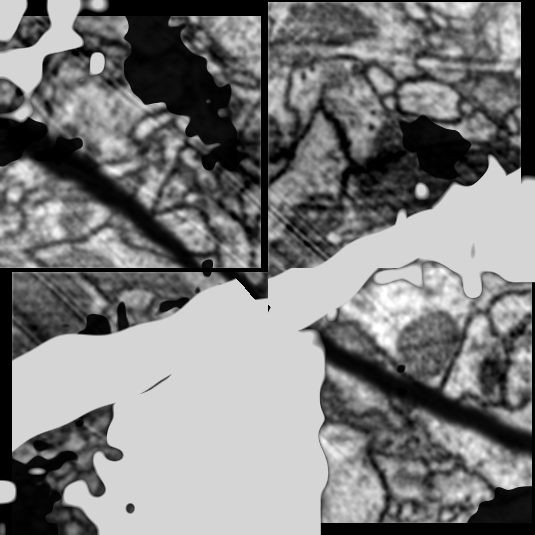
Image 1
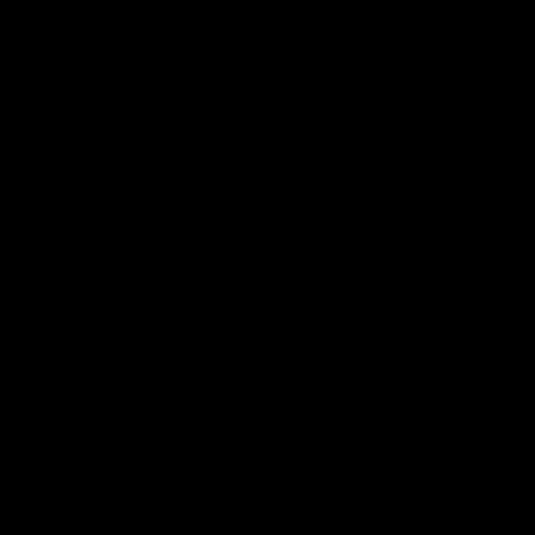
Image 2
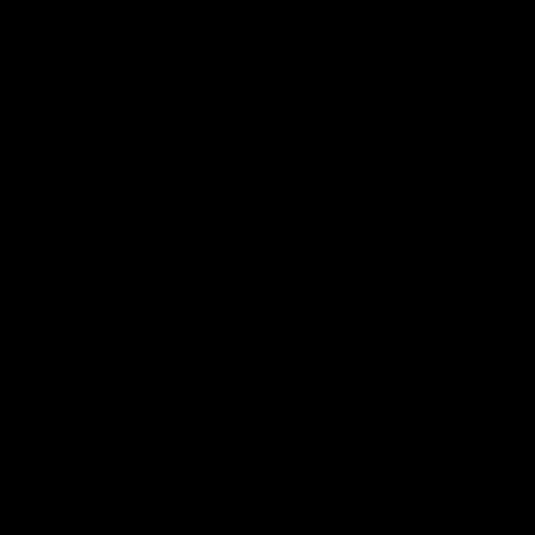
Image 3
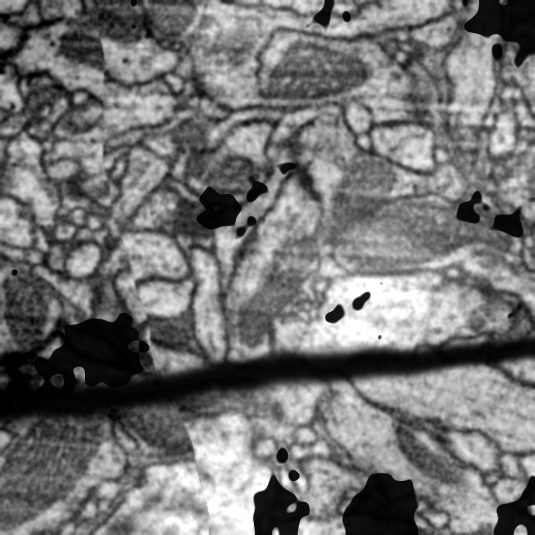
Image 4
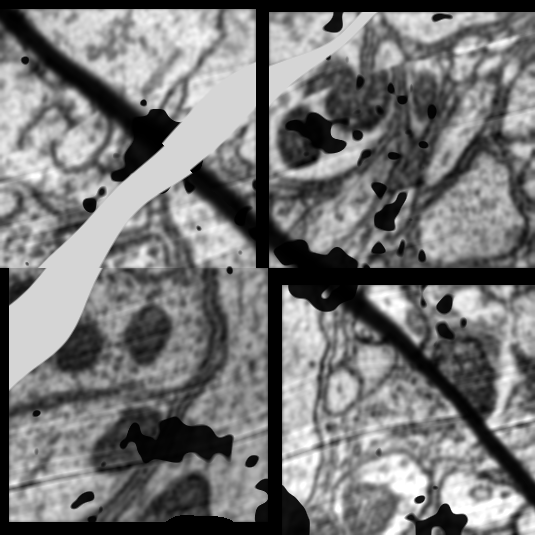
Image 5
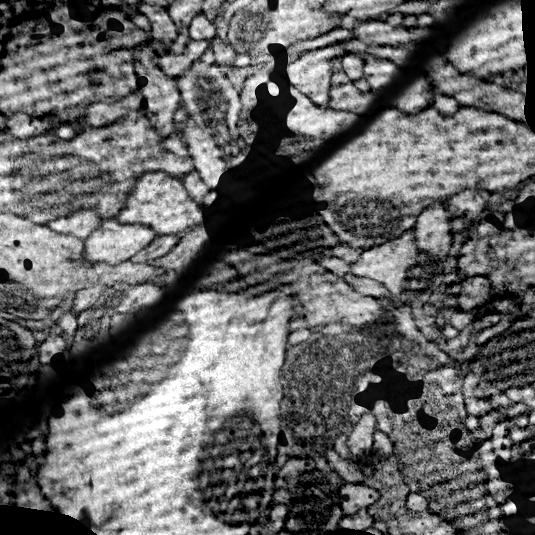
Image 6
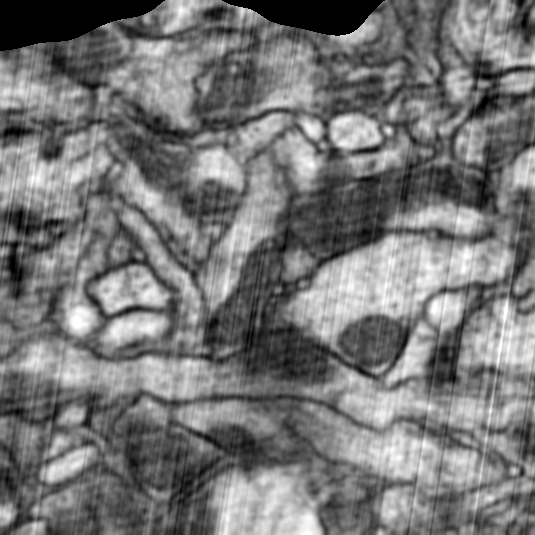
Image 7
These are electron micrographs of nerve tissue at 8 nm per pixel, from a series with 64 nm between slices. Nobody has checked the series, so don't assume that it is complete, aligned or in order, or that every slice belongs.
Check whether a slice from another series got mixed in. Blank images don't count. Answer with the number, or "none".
5

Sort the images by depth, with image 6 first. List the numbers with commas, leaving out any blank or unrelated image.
6, 7, 1, 4

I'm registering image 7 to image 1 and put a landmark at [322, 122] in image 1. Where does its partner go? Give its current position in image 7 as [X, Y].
[260, 174]

